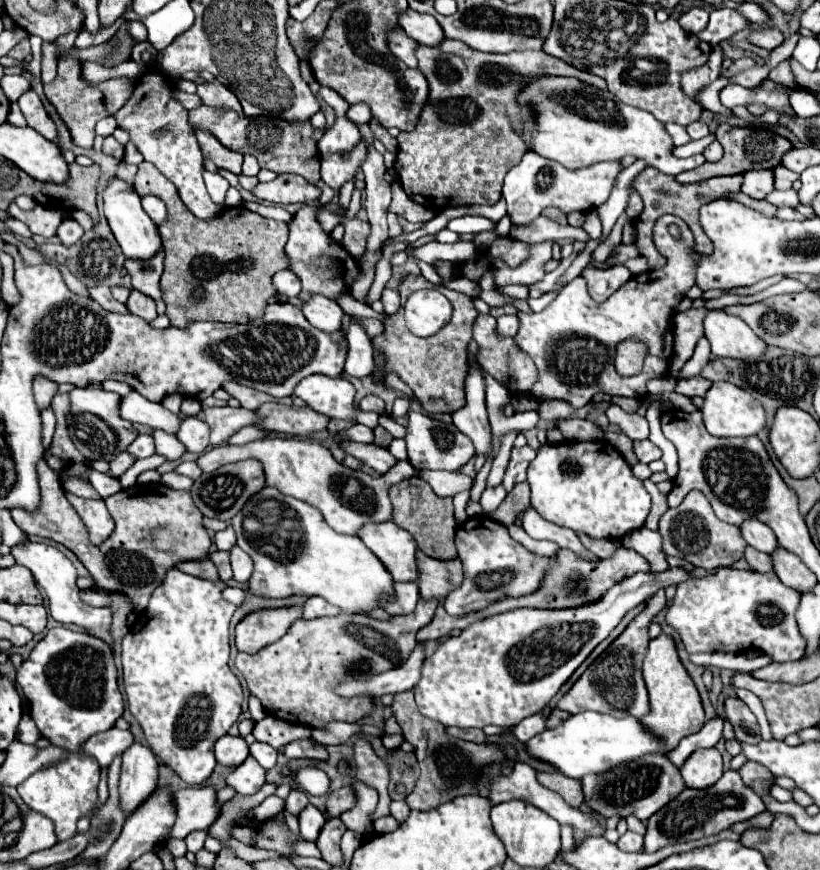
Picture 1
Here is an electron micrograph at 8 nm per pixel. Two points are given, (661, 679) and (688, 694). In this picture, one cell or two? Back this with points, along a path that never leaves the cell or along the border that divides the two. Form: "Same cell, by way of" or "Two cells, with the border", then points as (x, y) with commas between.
Same cell, by way of (673, 689)

